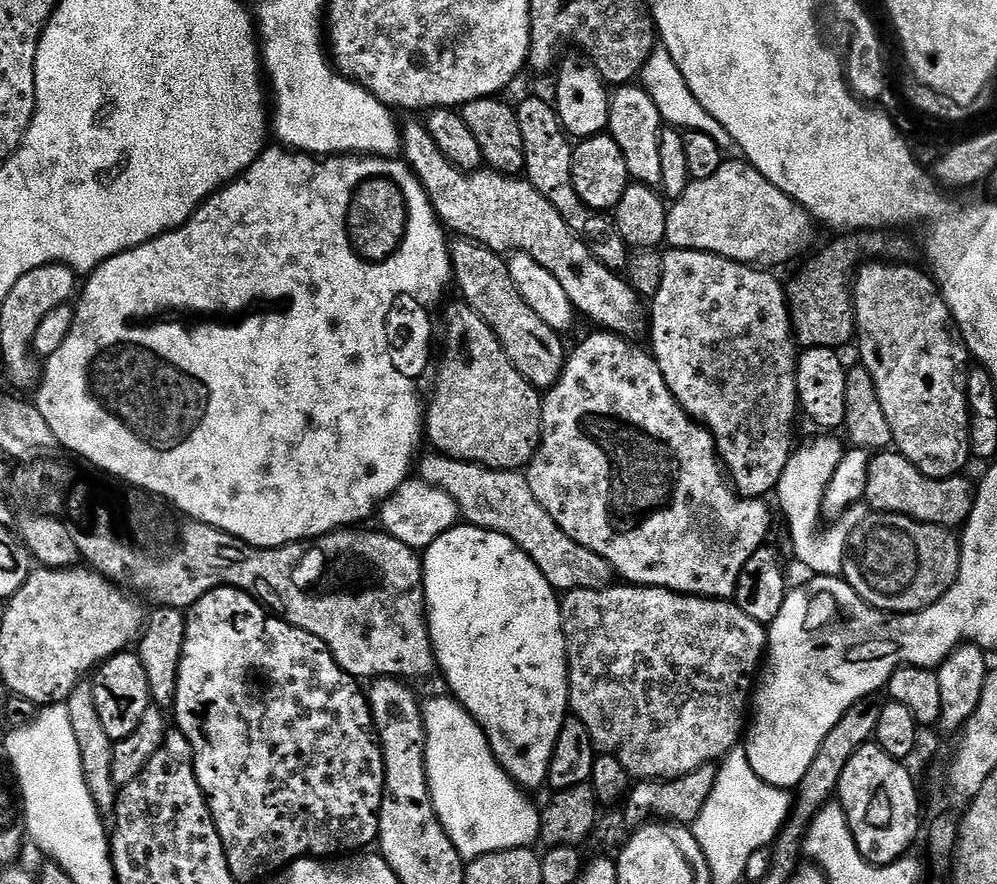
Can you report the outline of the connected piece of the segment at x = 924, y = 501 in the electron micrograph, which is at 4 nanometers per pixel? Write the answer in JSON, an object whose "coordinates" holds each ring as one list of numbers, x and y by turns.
{"coordinates":[[880,450,868,461,868,477,863,499,873,513,905,516,923,524,937,526,959,525,967,520,974,495,973,481,963,480,953,474,943,480,932,480,923,476,915,466,895,450]]}

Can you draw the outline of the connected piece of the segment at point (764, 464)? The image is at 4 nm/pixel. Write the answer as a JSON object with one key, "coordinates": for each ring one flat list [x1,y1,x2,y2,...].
{"coordinates":[[669,247,664,256,664,265,659,265,660,284,650,297,652,303,652,348,650,355,655,360,658,370,664,379,664,385,670,390,674,399,682,405,687,405,688,400,717,400,720,404,729,404,732,408,744,408,744,412,700,412,695,413,697,424,704,425,708,433,712,435,712,441,716,443,716,455,726,473,727,479,739,495,745,498,764,498,775,493,780,477,787,468,787,462,794,453,792,444,792,427,798,417,798,401,796,398,796,357,798,344,794,339,792,317,789,305,786,303,786,288,779,284,774,277,760,266,739,264,733,260,727,260,721,256,715,256,709,252,699,252,689,248]]}

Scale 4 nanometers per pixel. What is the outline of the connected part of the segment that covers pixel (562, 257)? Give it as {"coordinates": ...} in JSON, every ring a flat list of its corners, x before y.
{"coordinates":[[408,124,402,128,402,153,413,176,419,180,424,188,428,201,436,211,436,218,449,233,457,232,457,237,473,244,480,244,484,248,490,249,497,254,512,254,524,252,542,270,546,270,562,286,566,292,566,298,572,303,573,309,580,312,588,320,596,323,595,327,600,330,607,330,617,334,632,334,636,328,636,319,640,316,640,304,638,292,635,287,620,277,613,269,604,265,604,261,597,258,593,251,589,250,579,241,581,240,568,224,564,217,560,215,551,199,537,185,527,179,511,178,509,175,501,174,495,170,477,170,474,172,464,172,460,168,455,168,452,163,439,152,436,144,430,138,425,125]]}

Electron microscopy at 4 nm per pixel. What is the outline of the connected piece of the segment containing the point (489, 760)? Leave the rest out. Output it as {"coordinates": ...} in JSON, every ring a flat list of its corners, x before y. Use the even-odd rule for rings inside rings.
{"coordinates":[[443,695,444,696,436,696,433,700,427,701,425,699,422,704,422,711,424,713,424,760,428,764,428,792,432,795,432,805,436,811,437,818,440,819,440,825,444,827,445,834,448,836,452,845,456,847,457,852,464,858,475,858,485,856,491,852,501,852,502,850,510,850,511,848,526,848,535,845,537,841,540,840,541,809,537,806,535,808,535,806,524,797,527,795,513,783,511,778,506,775,503,768,500,767,499,762,494,758,488,746,488,739,484,737,484,732,478,726,476,719,451,695]]}

